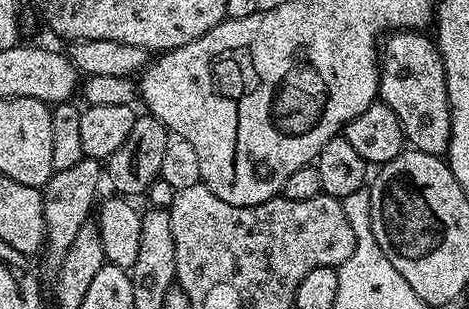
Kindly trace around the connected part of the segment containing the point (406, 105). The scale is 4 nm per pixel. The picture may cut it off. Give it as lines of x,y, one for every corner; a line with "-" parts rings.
402,29
383,38
378,97
383,105
394,111
394,115
398,115
404,140
413,150
447,154
452,116
446,91
446,75
440,49
427,32

